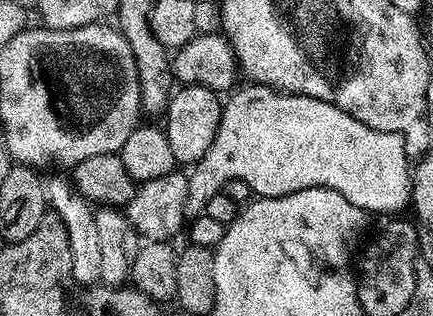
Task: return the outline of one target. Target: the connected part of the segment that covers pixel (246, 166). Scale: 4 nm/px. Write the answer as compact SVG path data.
M245 85L242 91L236 91L228 96L230 99L224 100L219 129L215 141L211 141L211 149L207 149L188 172L186 216L204 215L205 203L224 192L228 179L247 181L254 196L267 199L290 195L308 187L329 187L343 193L351 205L359 205L367 213L401 213L404 207L410 206L413 193L411 159L405 153L405 141L401 136L371 129L343 113L343 109L315 97L290 95L288 91L274 91L272 87L260 85Z

